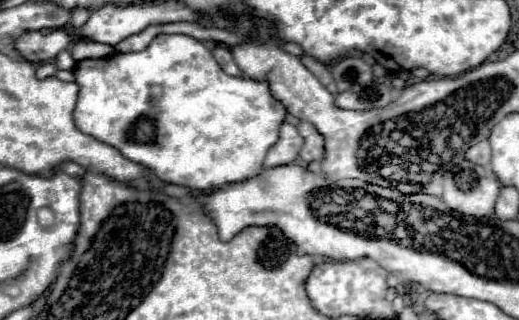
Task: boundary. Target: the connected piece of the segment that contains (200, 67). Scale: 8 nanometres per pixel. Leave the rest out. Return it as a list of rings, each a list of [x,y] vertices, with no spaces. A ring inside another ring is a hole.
[[[157,35],[147,49],[137,51],[137,53],[113,53],[105,59],[83,59],[75,65],[73,69],[75,73],[75,81],[79,85],[79,101],[75,107],[75,123],[77,127],[95,137],[97,141],[103,141],[111,147],[115,147],[123,157],[127,157],[133,163],[143,165],[145,169],[149,169],[157,179],[161,179],[163,183],[171,183],[171,185],[181,185],[187,189],[199,189],[199,191],[207,191],[207,189],[217,189],[221,185],[227,183],[237,183],[243,179],[249,179],[251,175],[259,175],[259,171],[263,171],[263,159],[271,147],[271,143],[275,143],[275,139],[279,137],[279,123],[285,121],[285,113],[283,107],[279,107],[279,103],[275,103],[275,99],[271,99],[269,87],[263,81],[255,81],[249,77],[231,77],[227,75],[213,59],[211,49],[205,47],[201,41],[189,37],[189,35]]]

